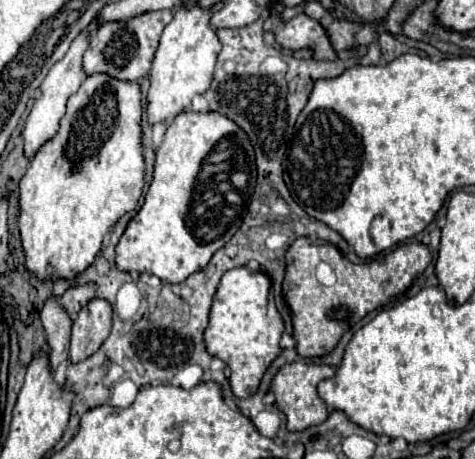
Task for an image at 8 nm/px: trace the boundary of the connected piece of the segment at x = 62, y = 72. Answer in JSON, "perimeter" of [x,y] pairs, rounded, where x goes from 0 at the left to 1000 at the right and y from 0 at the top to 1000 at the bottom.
{"perimeter":[[[192,48],[187,61],[179,61],[179,70],[171,70],[171,74],[149,92],[149,105],[141,109],[141,118],[99,157],[99,170],[95,170],[91,183],[86,183],[91,209],[74,218],[69,240],[61,244],[61,253],[57,253],[57,261],[53,261],[53,275],[48,275],[48,292],[44,292],[44,296],[48,296],[48,336],[53,336],[61,349],[82,331],[82,322],[86,322],[95,309],[103,309],[103,305],[116,301],[116,292],[120,292],[120,283],[124,283],[124,266],[128,266],[128,257],[137,253],[137,227],[141,227],[145,209],[154,209],[154,205],[166,196],[171,179],[179,174],[179,161],[171,161],[171,122],[175,122],[175,113],[183,109],[187,83],[192,83],[192,74],[196,74],[200,65],[204,65],[204,57]]]}

